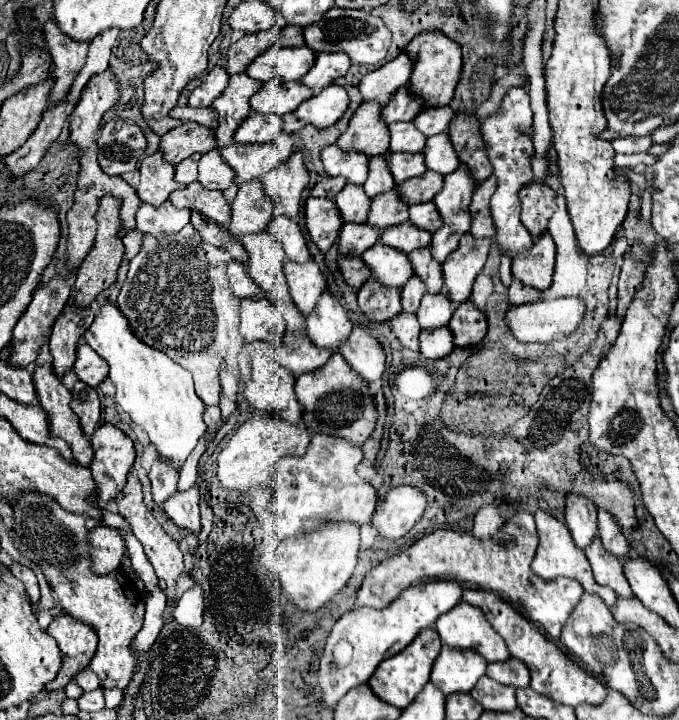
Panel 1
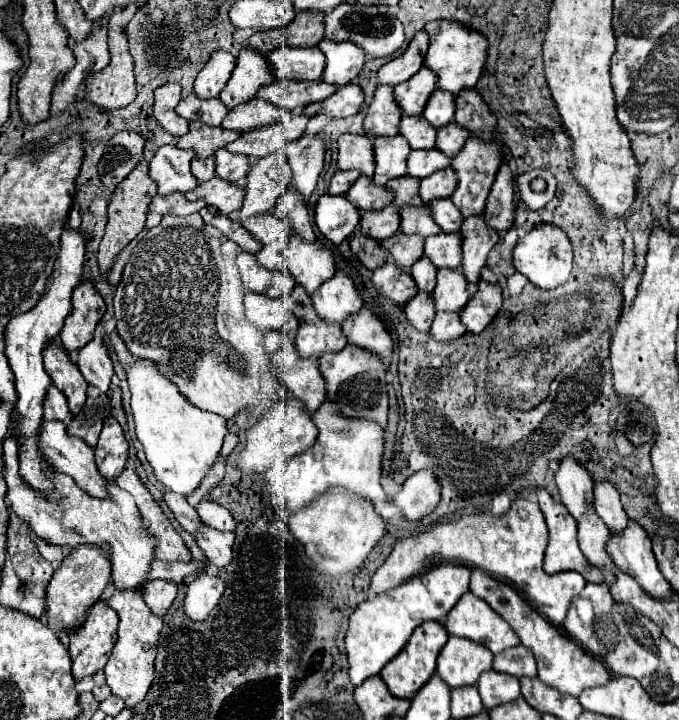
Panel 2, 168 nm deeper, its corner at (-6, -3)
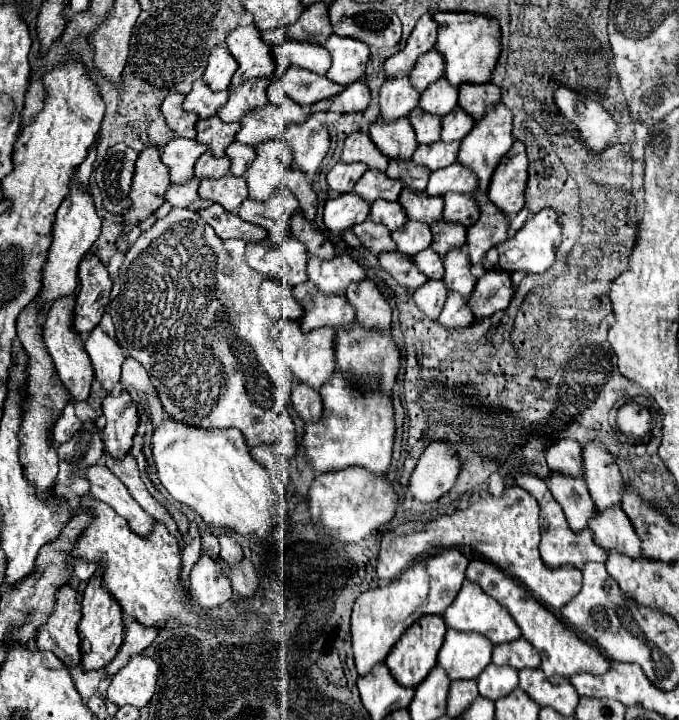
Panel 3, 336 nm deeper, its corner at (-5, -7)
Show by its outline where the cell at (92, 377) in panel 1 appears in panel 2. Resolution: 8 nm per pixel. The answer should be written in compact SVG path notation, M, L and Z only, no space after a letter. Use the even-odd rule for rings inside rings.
M96 335L90 343L86 343L80 349L78 367L90 385L98 387L102 393L108 391L112 375L114 375L114 367L112 367L110 353L100 335Z

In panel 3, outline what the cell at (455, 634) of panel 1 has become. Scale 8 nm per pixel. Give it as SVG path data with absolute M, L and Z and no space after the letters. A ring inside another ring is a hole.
M465 581L459 595L455 597L455 601L449 605L449 609L443 613L443 619L447 623L447 627L455 629L455 631L475 631L485 635L493 645L501 645L501 643L511 643L515 639L521 637L521 631L517 627L517 623L513 621L513 617L489 595L485 595L481 591L481 587L477 583Z

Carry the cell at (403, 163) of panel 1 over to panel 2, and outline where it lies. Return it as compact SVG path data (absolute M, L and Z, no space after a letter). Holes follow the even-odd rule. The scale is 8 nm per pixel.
M426 149L426 151L412 151L408 157L408 175L414 177L428 177L444 167L448 167L452 157L444 155L438 149Z

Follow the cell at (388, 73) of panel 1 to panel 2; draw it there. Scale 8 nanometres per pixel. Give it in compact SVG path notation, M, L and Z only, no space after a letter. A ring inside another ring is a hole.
M422 29L414 35L408 49L400 57L396 57L380 67L378 83L380 85L398 85L402 81L408 81L414 73L418 73L422 69L424 57L426 57L426 47L428 47L428 35Z

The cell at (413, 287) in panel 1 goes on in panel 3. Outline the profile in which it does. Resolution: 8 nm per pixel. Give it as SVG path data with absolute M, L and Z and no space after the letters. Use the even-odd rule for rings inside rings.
M425 249L419 255L415 255L413 263L427 279L441 279L443 277L443 259L437 253L433 253L431 249Z

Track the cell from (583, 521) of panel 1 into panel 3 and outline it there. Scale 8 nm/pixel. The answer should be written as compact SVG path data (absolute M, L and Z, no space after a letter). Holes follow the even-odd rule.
M559 439L547 447L547 465L553 473L583 477L581 445L575 439Z

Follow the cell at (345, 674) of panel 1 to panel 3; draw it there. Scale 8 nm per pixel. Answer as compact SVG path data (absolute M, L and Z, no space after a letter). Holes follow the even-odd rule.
M453 549L441 555L417 561L409 571L403 571L399 579L389 585L363 593L353 607L351 615L351 645L355 653L355 667L359 677L365 677L377 663L383 663L393 643L415 623L421 615L443 615L445 609L455 601L467 571L469 559Z

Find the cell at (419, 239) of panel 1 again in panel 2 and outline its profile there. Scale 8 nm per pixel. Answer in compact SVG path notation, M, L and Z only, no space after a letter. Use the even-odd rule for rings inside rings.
M404 205L400 209L400 217L402 217L400 229L404 233L408 233L408 235L418 233L422 237L430 237L430 235L438 235L440 233L440 227L434 223L428 205L420 205L420 207Z

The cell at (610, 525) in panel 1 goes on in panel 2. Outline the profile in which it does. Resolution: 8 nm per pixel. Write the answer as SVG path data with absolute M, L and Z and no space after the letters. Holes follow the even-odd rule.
M610 481L594 483L594 509L612 533L622 531L628 523L628 515L620 503L620 493Z

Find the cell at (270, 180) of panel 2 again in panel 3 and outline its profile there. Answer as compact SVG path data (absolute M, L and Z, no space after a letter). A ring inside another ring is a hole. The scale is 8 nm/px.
M271 139L255 147L255 163L247 169L245 179L249 187L249 197L257 201L269 199L273 191L283 185L285 173L291 167L291 151L285 139Z

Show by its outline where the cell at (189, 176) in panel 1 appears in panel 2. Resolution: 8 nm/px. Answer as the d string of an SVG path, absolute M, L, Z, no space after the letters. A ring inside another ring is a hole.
M214 157L208 159L192 159L192 175L202 183L202 181L210 181L216 175L216 161Z

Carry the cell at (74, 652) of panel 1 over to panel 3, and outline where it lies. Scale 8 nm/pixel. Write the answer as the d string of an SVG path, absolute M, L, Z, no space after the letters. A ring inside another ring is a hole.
M95 571L95 575L89 579L89 583L87 583L85 591L83 591L81 605L83 605L83 619L79 623L81 665L83 665L83 671L99 671L115 657L115 653L119 651L119 647L123 643L121 607L101 587L101 571Z

